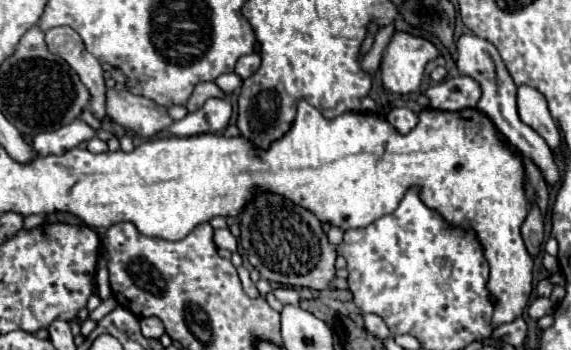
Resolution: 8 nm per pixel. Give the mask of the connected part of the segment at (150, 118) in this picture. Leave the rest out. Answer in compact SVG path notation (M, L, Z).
M106 88L106 114L120 126L150 138L172 124L166 108L132 92Z

